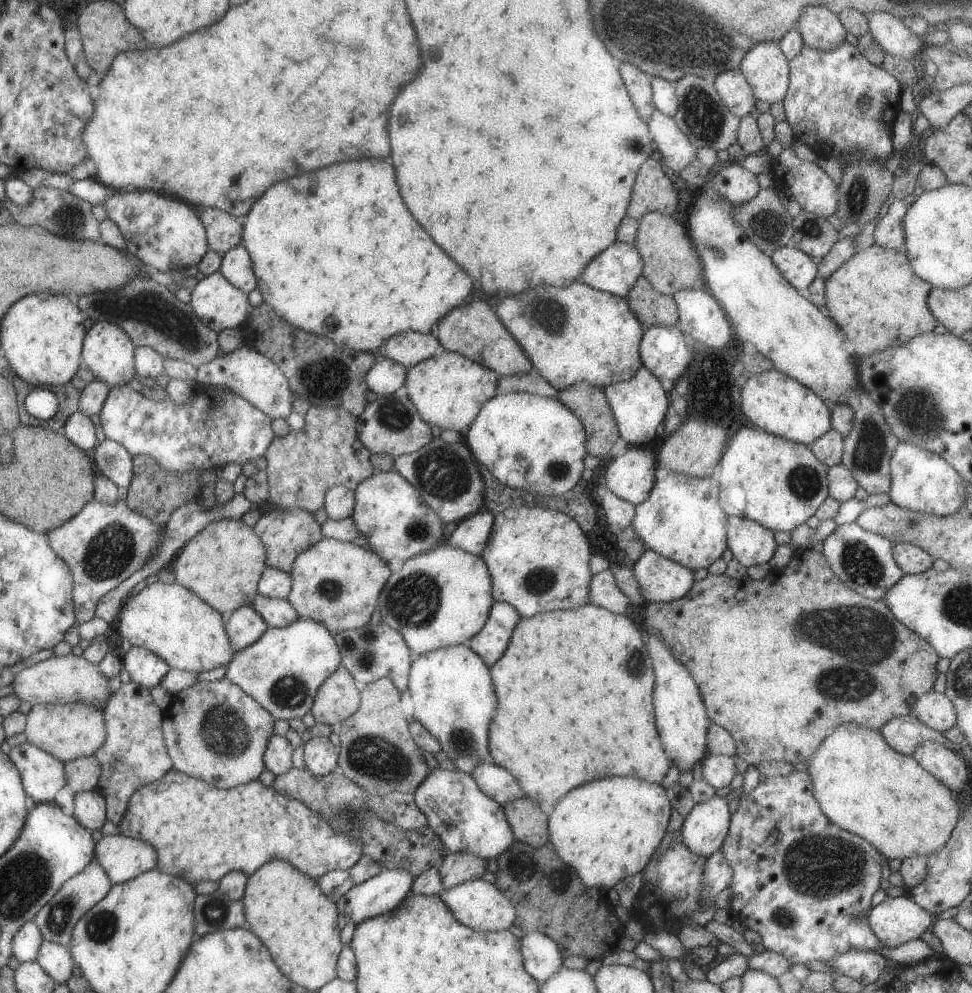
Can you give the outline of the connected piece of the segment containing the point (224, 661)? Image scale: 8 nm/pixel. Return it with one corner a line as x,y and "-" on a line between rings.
157,581
145,586
136,595
132,595
126,600
120,609
119,618
113,628
119,632
121,638
129,640
133,647
142,647
154,652
154,654
161,656
171,667
202,673
224,665
227,666
234,656
234,649
226,634
225,617
226,615
220,614
195,592
180,583

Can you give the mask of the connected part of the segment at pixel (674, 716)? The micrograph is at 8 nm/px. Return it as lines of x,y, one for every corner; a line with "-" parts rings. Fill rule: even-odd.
647,630
649,635
646,648
650,653
656,672
654,686
654,706
656,706
655,725
661,738
662,746
680,772
692,770
695,764
708,756
707,732
711,720
708,716
698,685
685,666
673,655
670,647
659,634

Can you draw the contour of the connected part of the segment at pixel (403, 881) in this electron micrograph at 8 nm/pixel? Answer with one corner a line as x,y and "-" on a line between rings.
384,868
381,873
368,879
359,885
354,885
350,892
347,892
337,902
340,914
343,914
350,921
358,926
362,921
392,912
399,904
411,894
412,883
415,878
404,869
390,870

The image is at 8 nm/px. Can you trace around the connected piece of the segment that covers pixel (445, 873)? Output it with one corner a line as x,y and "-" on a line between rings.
450,853
442,858
439,864
443,888
454,888
456,885
481,879
486,872
486,862
472,853

